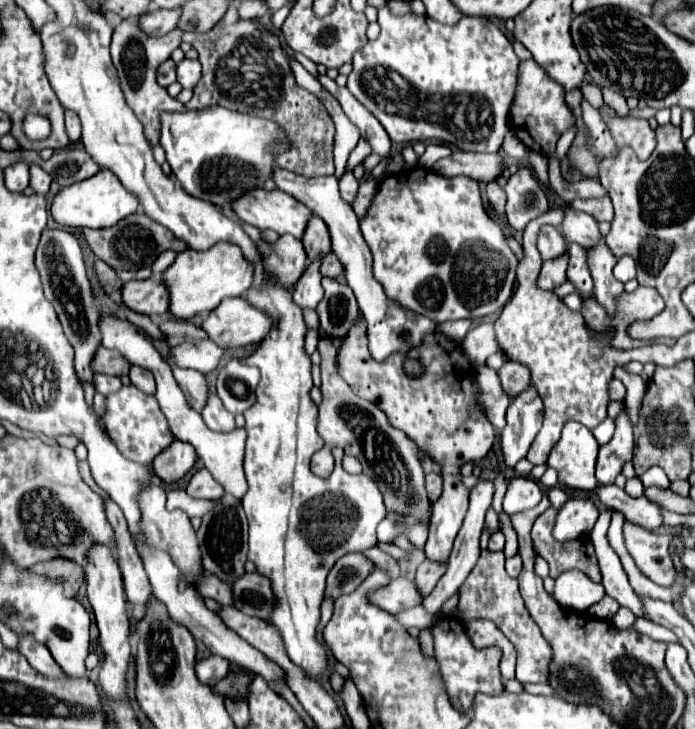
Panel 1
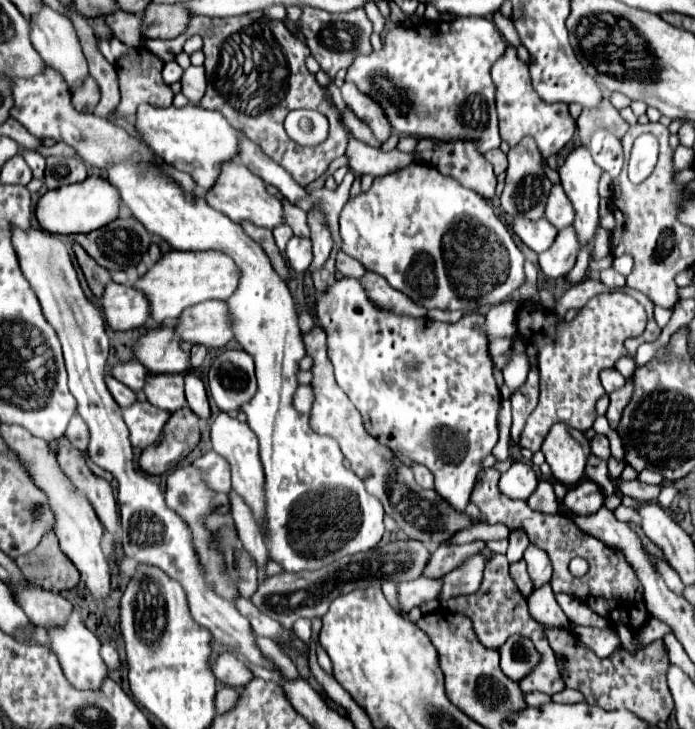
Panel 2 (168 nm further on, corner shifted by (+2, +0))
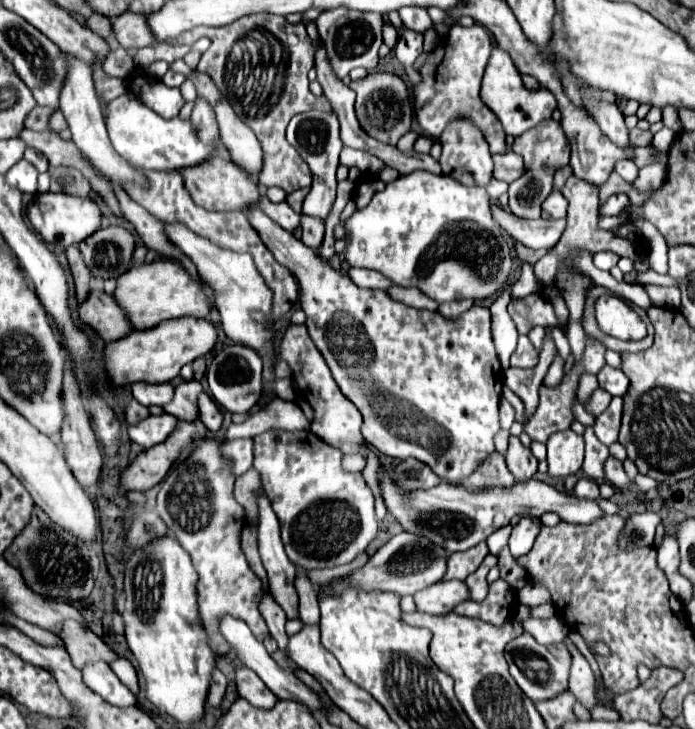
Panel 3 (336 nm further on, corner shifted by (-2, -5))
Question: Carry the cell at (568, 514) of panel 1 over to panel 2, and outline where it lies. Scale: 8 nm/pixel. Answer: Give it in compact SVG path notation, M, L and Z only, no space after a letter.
M583 479L579 481L579 485L569 487L565 499L563 499L563 507L569 513L577 513L577 515L591 515L595 513L601 505L603 505L603 491L595 481Z

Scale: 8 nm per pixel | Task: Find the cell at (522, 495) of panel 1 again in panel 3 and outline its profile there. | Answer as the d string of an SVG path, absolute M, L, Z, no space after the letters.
M515 436L509 438L509 450L507 450L505 458L507 458L507 466L517 482L523 482L523 480L529 480L535 476L537 458L531 454L529 448L525 448L519 442L519 438L515 438Z

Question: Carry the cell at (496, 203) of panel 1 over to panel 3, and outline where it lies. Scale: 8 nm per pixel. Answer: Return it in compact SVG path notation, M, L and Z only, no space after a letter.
M451 122L451 126L447 126L447 130L441 134L439 142L443 146L439 164L441 164L445 176L451 176L465 186L485 188L491 182L493 160L489 154L489 144L485 142L483 134L479 134L479 130L475 130L475 126L471 126L471 122Z

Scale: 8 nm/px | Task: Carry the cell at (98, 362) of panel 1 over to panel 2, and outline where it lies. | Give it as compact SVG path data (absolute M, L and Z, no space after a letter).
M131 359L131 361L127 361L125 365L115 365L115 367L111 369L111 375L113 375L117 381L125 383L131 391L137 393L137 391L141 391L143 385L145 385L147 371L145 371L145 367L143 367L137 359Z

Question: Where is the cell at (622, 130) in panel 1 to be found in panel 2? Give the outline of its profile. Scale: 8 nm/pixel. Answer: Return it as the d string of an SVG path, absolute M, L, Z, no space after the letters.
M641 135L631 151L631 161L629 161L629 179L633 183L641 183L655 167L657 163L657 149L659 143L653 135Z

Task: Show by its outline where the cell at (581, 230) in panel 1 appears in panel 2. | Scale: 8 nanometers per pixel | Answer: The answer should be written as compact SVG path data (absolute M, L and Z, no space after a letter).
M555 185L549 193L549 199L547 199L547 207L545 207L545 217L557 227L557 229L563 229L567 225L573 223L573 217L575 217L575 211L573 211L573 205L571 201L567 199L565 191L561 185Z

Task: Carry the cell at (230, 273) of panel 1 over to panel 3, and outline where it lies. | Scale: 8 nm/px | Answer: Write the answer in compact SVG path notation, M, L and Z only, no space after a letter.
M163 258L151 264L133 266L127 274L123 274L123 278L117 280L115 300L127 310L127 314L131 314L135 328L145 330L171 318L207 318L215 306L215 290L203 278L193 278L181 262Z

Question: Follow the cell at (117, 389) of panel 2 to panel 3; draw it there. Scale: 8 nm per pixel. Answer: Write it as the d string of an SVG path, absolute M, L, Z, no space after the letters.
M131 400L131 402L125 404L125 418L127 418L127 424L129 424L129 422L139 422L139 420L147 418L147 414L149 414L149 410L147 410L143 404L139 404L137 400Z

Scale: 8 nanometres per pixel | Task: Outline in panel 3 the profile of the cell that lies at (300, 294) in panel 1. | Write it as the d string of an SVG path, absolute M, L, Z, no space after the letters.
M311 110L311 112L303 112L291 118L289 126L287 126L287 140L291 146L295 146L295 150L301 154L301 158L309 164L311 172L313 172L313 184L311 184L311 192L307 194L305 202L303 202L303 210L301 214L305 216L313 216L319 220L327 220L333 202L335 202L335 170L339 166L339 152L343 148L343 142L339 138L339 122L335 118L335 114L323 114L319 110Z

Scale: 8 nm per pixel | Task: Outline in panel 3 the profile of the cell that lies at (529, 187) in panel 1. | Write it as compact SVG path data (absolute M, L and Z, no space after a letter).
M555 120L541 122L539 126L527 130L527 134L515 138L513 152L523 156L527 172L509 184L509 210L519 218L541 218L541 204L553 190L553 174L569 162L569 142L565 132Z

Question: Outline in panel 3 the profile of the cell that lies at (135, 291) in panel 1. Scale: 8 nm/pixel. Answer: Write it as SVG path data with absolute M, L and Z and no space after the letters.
M97 282L93 284L87 302L81 304L79 318L85 324L93 326L107 342L115 342L133 332L129 314L117 304L111 294L105 294Z

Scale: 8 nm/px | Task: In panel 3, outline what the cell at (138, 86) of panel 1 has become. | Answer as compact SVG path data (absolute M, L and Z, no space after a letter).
M133 68L127 76L127 90L133 98L139 98L141 104L149 106L163 118L173 118L179 114L181 106L185 104L181 92L177 88L167 88L159 84L161 80L147 74L143 68Z

